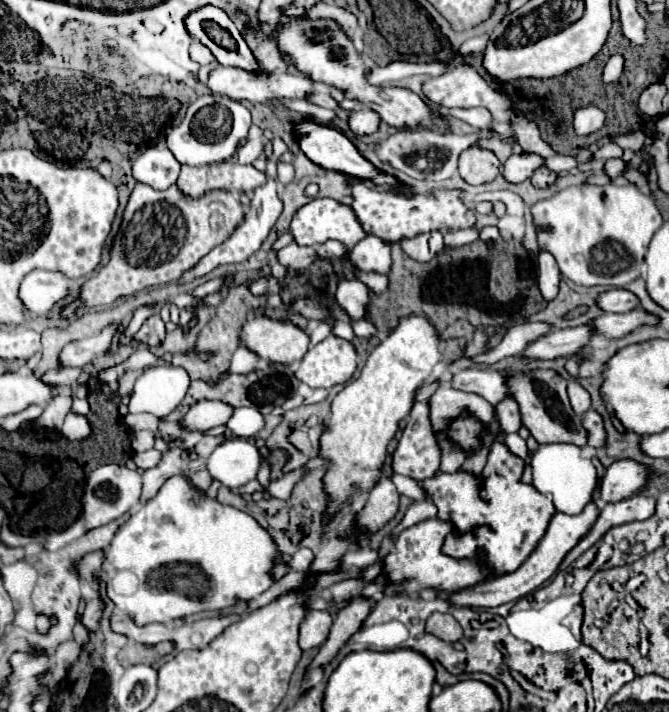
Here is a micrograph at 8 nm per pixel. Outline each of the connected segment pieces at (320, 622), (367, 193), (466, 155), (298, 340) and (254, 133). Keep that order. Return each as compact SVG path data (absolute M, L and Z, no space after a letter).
M311 610L305 616L305 620L301 622L301 630L299 630L301 632L301 636L299 636L301 650L321 646L329 636L331 622L333 622L333 618L327 610Z
M349 182L351 194L353 194L353 210L357 212L357 218L361 224L365 224L365 230L389 244L399 242L401 238L411 238L421 232L441 230L441 228L471 228L475 224L475 214L465 208L465 204L459 198L459 192L455 190L437 190L431 194L413 194L413 196L397 196L395 192L375 190L365 186L363 182Z
M479 146L467 148L459 156L459 174L469 184L485 184L491 182L499 174L501 162L491 150L483 150Z
M265 316L245 320L239 340L259 358L287 366L299 362L309 348L309 338L301 328L293 326L289 320L281 322Z
M251 126L247 138L249 138L249 142L239 150L239 162L241 162L241 164L251 164L251 162L253 162L255 158L259 158L261 152L263 152L263 146L261 146L263 132L261 132L261 128Z

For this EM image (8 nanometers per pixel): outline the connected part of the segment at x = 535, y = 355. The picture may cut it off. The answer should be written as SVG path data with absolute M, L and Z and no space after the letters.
M589 326L557 330L533 340L521 352L521 356L529 360L551 360L551 358L561 358L561 356L567 358L567 356L573 356L577 348L589 344L591 336L593 336L593 328Z

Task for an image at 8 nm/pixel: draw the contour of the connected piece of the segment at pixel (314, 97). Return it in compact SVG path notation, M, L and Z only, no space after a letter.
M315 84L313 92L309 92L305 96L305 100L311 104L317 104L317 106L323 106L323 108L337 108L337 102L329 96L329 90L321 84Z

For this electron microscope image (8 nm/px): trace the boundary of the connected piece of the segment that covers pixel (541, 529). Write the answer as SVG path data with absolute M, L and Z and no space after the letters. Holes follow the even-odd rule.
M437 470L431 478L423 482L425 492L431 496L433 504L437 506L437 518L443 522L451 522L451 532L445 536L443 554L465 560L477 558L481 566L489 572L487 580L499 578L503 574L515 572L537 548L539 540L545 536L551 516L555 514L555 506L549 496L535 490L531 484L523 482L509 482L501 476L483 478L465 470L457 470L453 474ZM481 490L487 490L487 496L481 498ZM479 526L491 528L495 534L493 542L477 542L473 530Z

